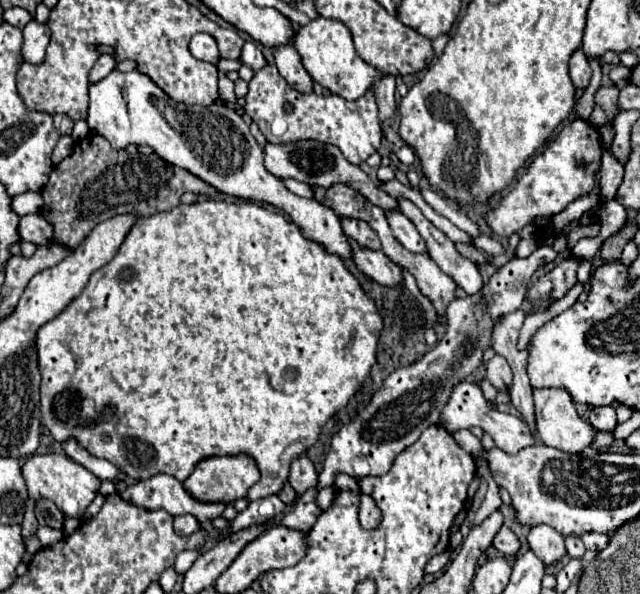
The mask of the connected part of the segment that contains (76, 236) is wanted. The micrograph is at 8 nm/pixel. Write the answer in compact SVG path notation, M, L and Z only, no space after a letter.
M92 134L80 140L74 152L52 170L42 190L42 216L54 226L54 242L76 248L96 224L118 214L136 214L136 218L144 218L148 214L172 210L180 204L184 192L218 198L218 192L210 184L184 168L164 162L158 154L136 154L130 160L126 150L114 150L106 138Z

